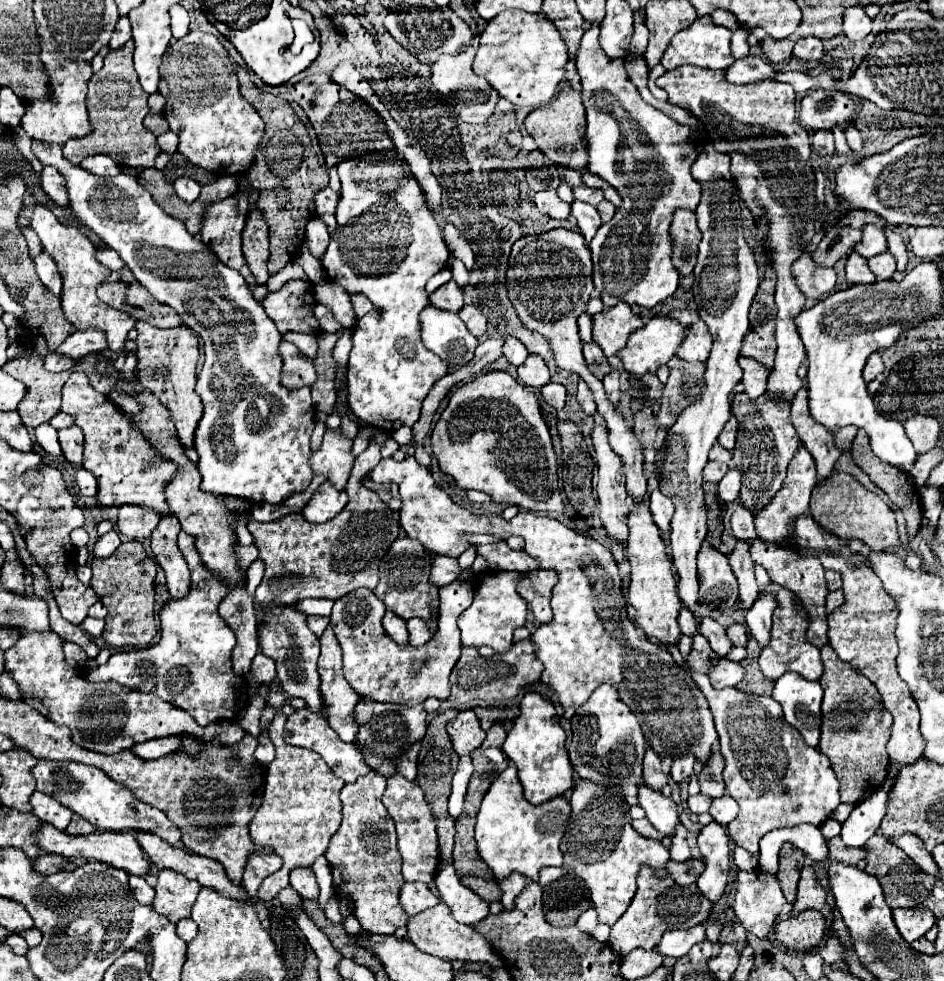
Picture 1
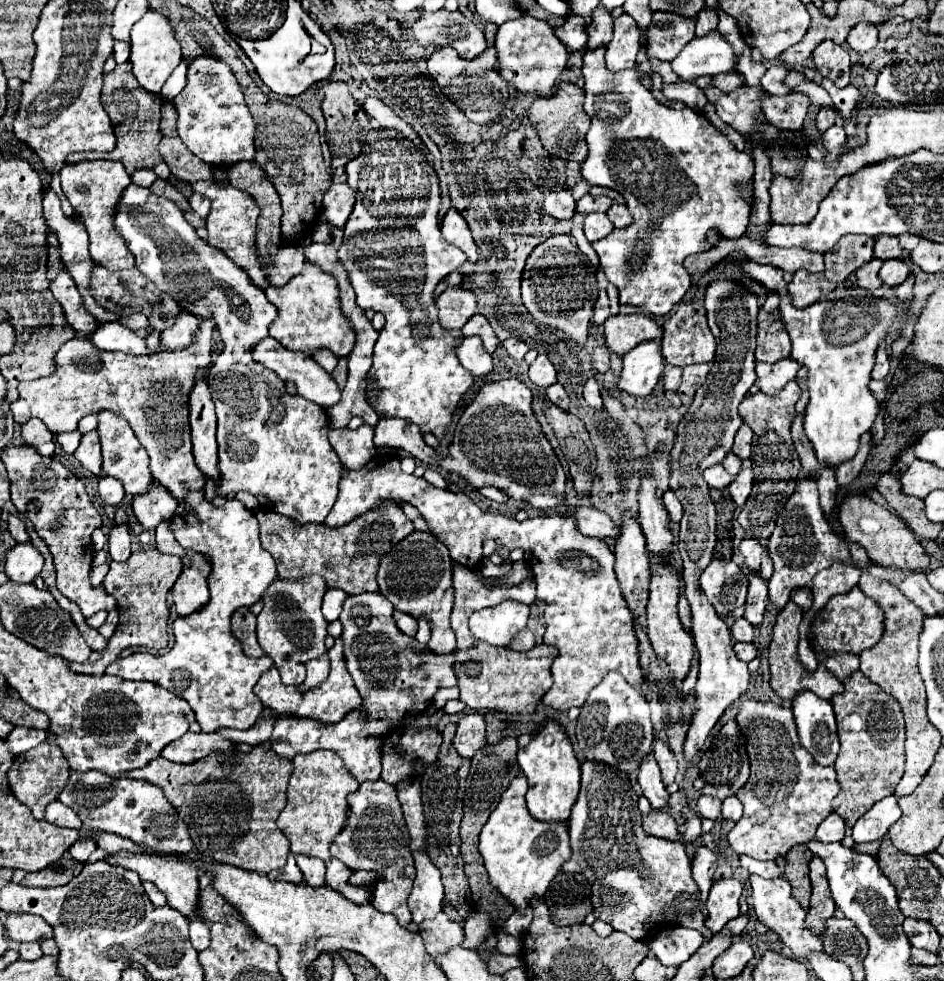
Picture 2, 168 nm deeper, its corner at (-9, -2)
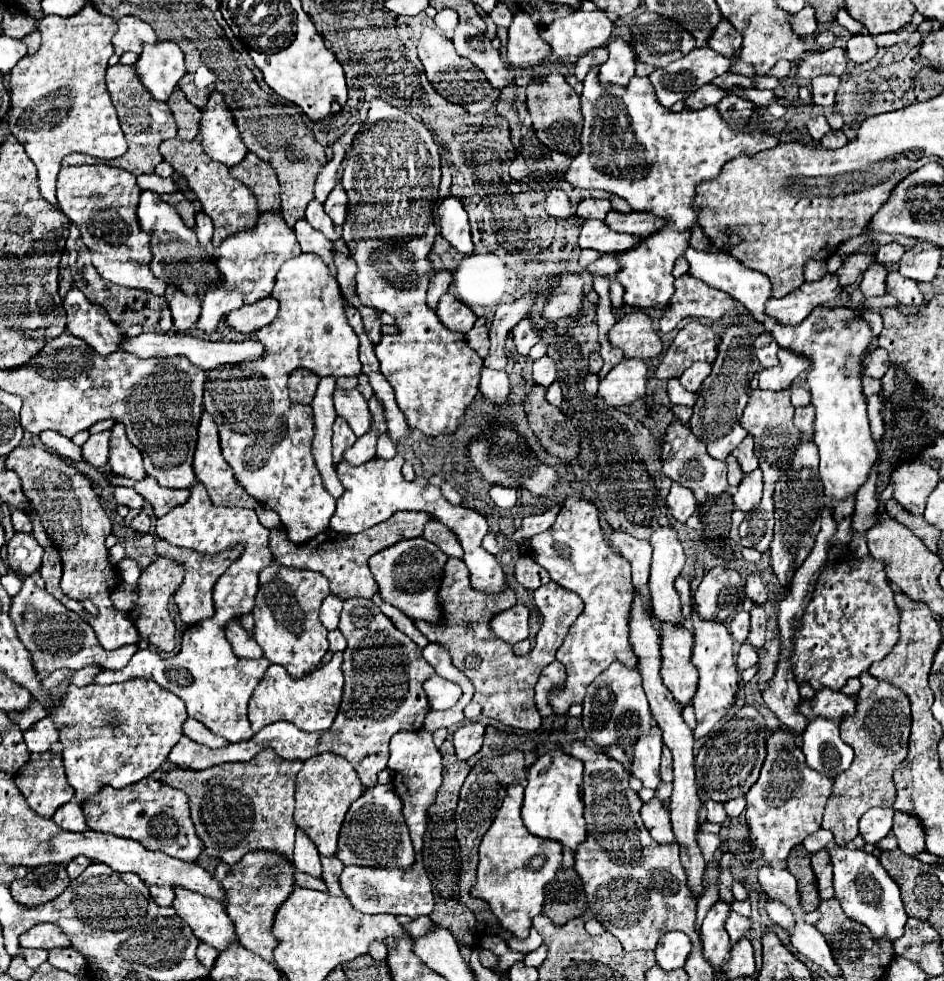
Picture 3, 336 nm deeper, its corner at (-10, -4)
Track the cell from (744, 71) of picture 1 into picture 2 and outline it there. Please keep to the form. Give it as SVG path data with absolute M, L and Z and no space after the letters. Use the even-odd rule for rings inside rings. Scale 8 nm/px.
M725 73L725 75L711 77L711 85L715 85L717 89L721 89L723 93L729 93L729 91L735 91L735 89L741 87L741 79L743 79L743 75Z

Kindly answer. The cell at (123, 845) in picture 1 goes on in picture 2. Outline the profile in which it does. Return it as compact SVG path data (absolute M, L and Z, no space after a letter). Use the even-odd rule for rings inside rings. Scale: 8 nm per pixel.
M121 851L121 855L107 857L107 863L119 865L123 869L131 869L139 873L141 881L151 881L155 883L167 897L167 905L177 909L181 915L189 919L197 919L197 909L199 909L199 877L197 877L197 867L185 859L179 859L177 855L147 855L147 853L127 853Z

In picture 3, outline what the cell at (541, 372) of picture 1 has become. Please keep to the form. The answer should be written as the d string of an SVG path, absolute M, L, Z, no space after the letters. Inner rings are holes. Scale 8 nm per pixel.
M544 355L542 359L534 361L534 381L542 387L550 387L556 381L556 367L554 359Z

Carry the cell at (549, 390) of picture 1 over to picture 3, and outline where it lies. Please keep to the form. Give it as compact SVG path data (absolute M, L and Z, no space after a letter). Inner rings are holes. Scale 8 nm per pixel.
M554 381L554 383L548 387L546 399L548 399L548 403L554 405L554 407L560 407L560 405L562 405L562 391L560 391L560 383L558 383L558 381Z

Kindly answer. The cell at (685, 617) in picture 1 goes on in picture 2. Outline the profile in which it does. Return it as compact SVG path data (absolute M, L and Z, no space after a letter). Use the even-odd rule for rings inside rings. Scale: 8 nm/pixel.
M683 591L679 595L679 605L677 607L679 607L679 619L681 619L683 627L689 631L689 627L691 627L691 609L689 609L689 603L687 603Z

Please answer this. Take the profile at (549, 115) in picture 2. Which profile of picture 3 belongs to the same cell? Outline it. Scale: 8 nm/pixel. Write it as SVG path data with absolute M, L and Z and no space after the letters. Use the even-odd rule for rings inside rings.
M548 73L532 81L526 89L526 105L528 113L532 115L532 129L536 131L536 137L548 147L558 153L566 153L576 157L582 149L580 145L580 133L582 133L582 111L580 111L580 97L578 93L566 83L564 75L560 73Z

